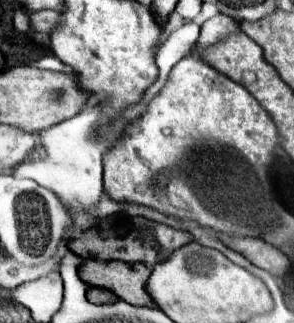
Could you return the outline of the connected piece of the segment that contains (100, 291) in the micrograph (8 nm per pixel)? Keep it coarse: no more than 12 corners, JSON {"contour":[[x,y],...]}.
{"contour":[[89,288],[87,300],[95,304],[115,302],[117,296],[105,288]]}

